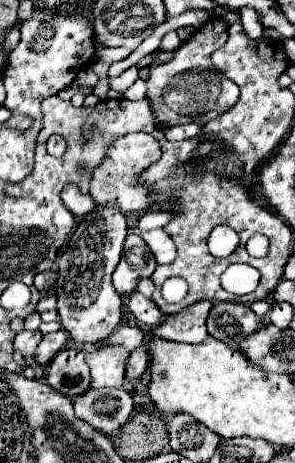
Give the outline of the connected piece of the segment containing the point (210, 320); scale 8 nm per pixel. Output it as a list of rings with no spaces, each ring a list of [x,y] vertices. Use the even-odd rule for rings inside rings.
[[[217,301],[207,317],[207,331],[211,337],[233,347],[241,339],[253,335],[259,329],[259,317],[241,303],[221,303]]]

